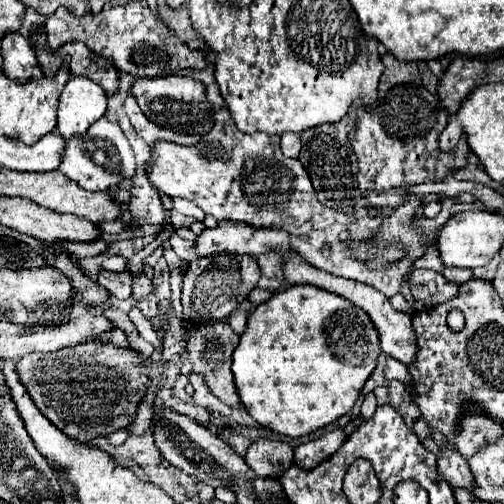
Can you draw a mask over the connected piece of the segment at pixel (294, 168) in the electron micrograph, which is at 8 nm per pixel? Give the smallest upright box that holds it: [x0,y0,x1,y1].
[146,108,354,236]

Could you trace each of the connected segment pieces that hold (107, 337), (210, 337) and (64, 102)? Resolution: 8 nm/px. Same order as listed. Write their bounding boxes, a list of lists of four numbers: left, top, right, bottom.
[[96,326,130,348],[188,320,240,408],[58,76,108,138]]

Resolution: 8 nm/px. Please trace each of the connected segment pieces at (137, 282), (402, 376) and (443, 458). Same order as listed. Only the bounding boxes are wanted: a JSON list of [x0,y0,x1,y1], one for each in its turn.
[[132,276,150,300],[384,358,406,382],[438,446,474,490]]

